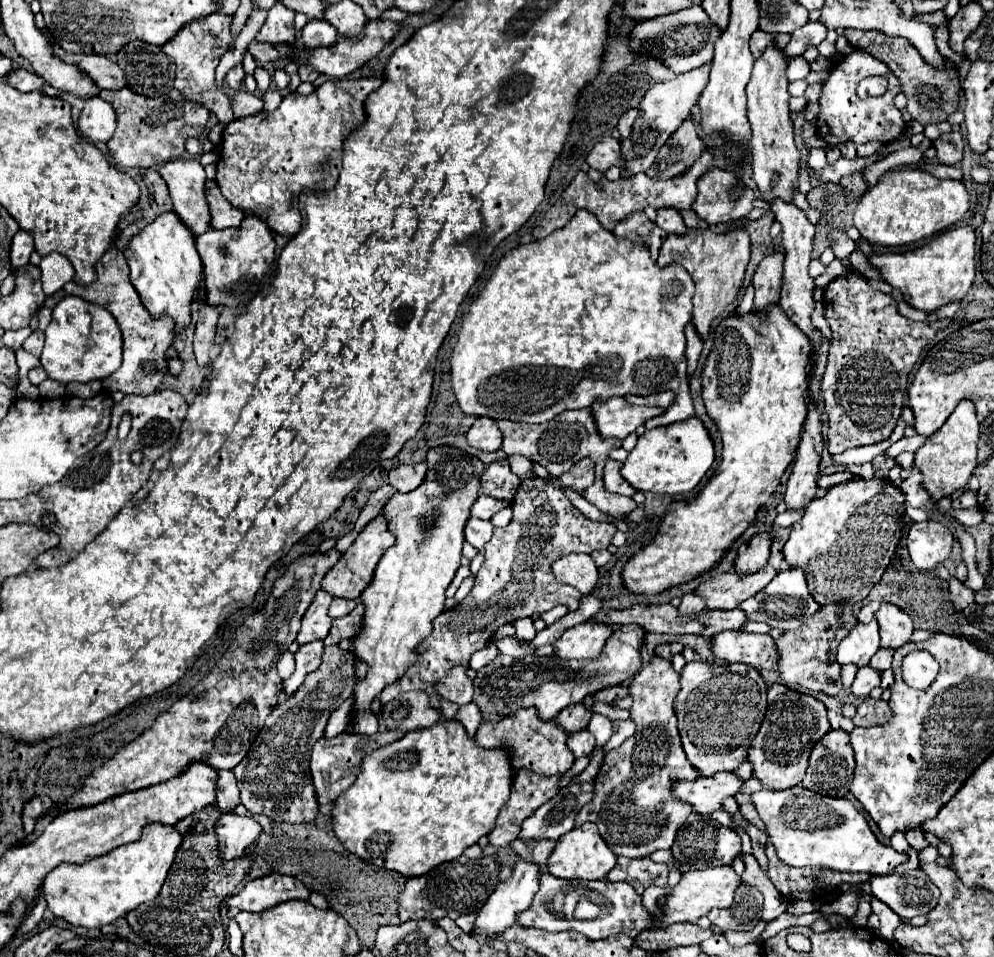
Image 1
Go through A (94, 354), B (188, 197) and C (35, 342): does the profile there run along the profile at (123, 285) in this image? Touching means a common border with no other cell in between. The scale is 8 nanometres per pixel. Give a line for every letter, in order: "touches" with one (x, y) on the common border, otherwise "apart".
A: touches (117, 326)
B: apart
C: apart

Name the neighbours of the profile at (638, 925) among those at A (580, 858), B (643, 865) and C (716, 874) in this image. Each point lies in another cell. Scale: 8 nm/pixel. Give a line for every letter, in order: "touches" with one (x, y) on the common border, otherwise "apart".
A: touches (573, 878)
B: touches (626, 881)
C: touches (648, 921)

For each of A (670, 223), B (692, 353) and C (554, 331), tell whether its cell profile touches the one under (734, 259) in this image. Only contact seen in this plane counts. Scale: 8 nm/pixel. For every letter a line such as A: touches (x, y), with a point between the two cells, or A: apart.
A: touches (678, 235)
B: touches (696, 332)
C: touches (691, 278)

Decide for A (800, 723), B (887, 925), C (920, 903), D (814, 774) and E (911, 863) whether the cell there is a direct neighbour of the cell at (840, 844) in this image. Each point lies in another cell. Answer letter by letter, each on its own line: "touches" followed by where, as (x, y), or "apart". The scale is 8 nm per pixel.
A: touches (781, 790)
B: apart
C: touches (881, 875)
D: touches (819, 793)
E: touches (899, 864)

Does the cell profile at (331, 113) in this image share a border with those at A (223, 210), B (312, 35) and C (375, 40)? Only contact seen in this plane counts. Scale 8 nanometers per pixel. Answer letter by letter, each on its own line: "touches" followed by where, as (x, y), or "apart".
A: touches (227, 199)
B: apart
C: touches (342, 78)

